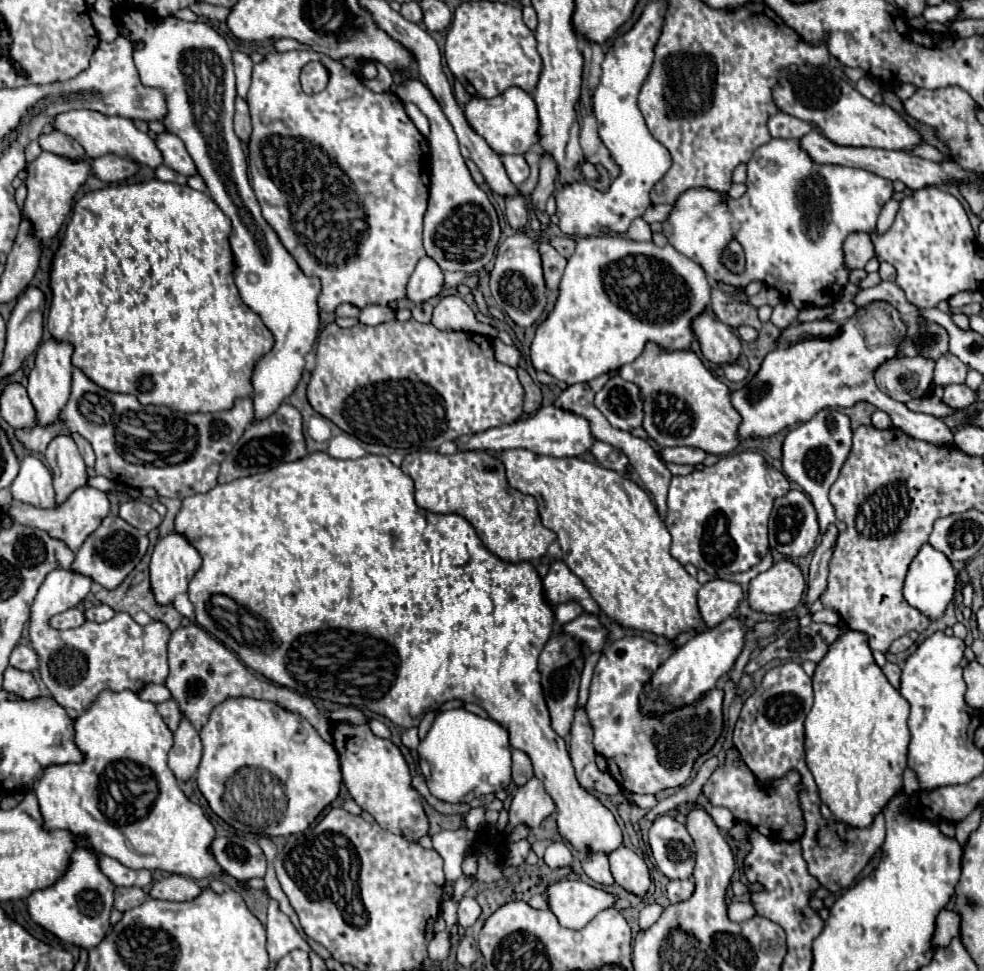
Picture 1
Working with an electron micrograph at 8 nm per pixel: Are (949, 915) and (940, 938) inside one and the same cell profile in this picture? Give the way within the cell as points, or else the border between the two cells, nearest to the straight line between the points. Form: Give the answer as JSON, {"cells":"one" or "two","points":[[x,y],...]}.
{"cells":"one","points":[[944,927]]}

